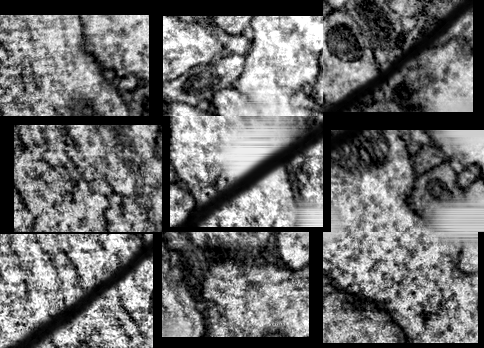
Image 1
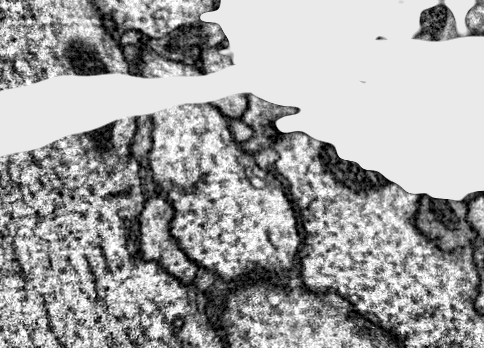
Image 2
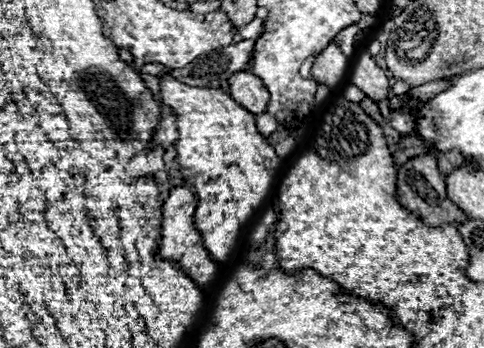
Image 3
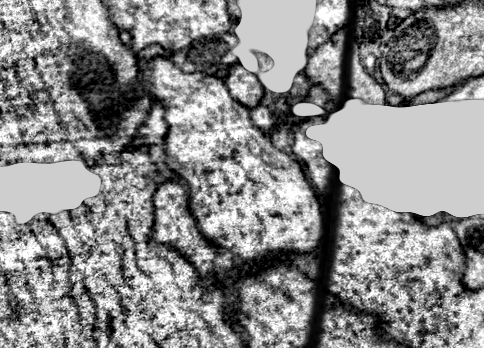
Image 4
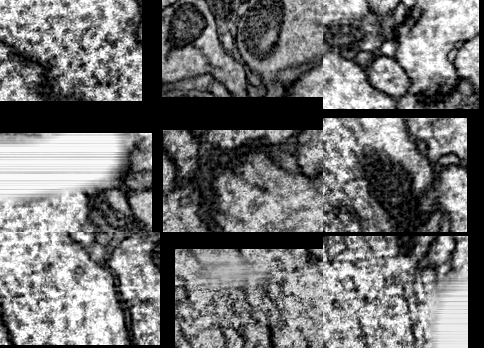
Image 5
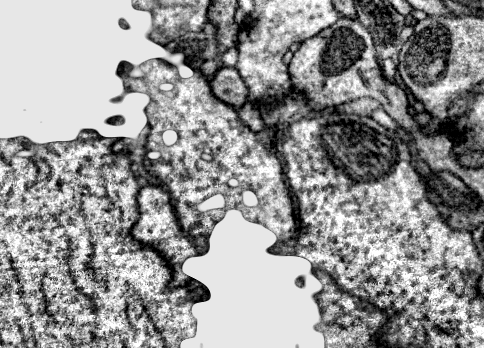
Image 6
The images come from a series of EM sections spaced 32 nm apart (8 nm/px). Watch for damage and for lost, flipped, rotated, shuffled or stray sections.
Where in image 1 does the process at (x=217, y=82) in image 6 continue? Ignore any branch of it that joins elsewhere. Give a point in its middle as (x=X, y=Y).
(x=237, y=111)

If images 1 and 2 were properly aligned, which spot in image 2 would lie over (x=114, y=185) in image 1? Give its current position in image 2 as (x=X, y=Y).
(x=94, y=188)

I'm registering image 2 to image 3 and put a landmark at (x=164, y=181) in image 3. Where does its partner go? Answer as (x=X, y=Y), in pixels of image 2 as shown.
(x=139, y=195)

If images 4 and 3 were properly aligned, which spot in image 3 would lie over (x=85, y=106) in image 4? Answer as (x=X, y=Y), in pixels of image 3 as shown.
(x=97, y=111)

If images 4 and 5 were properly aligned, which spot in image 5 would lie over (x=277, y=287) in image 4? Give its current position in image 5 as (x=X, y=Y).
(x=256, y=184)

